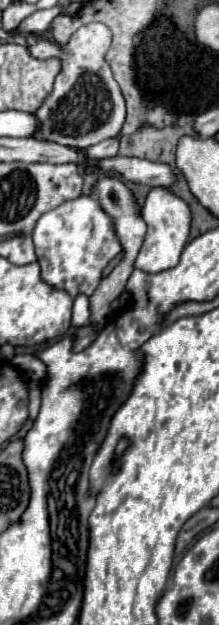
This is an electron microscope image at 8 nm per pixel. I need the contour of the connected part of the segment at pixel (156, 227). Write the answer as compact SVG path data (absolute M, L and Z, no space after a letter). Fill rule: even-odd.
M152 188L142 206L142 218L148 224L148 232L134 266L150 274L158 274L162 270L174 268L180 262L180 254L186 246L190 232L190 210L186 202L174 196L168 188Z

